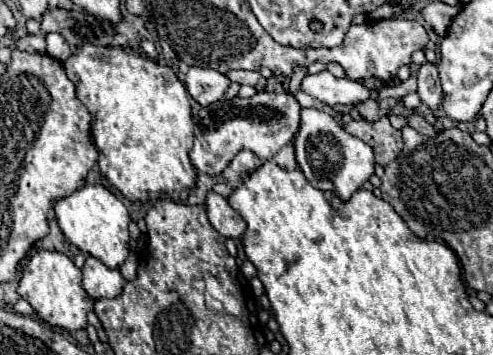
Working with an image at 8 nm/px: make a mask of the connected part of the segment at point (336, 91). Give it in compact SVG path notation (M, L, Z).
M323 70L321 74L305 76L301 90L329 106L335 106L335 104L357 106L369 100L371 96L371 90L367 90L363 84L349 80L349 78L335 78L327 70Z

